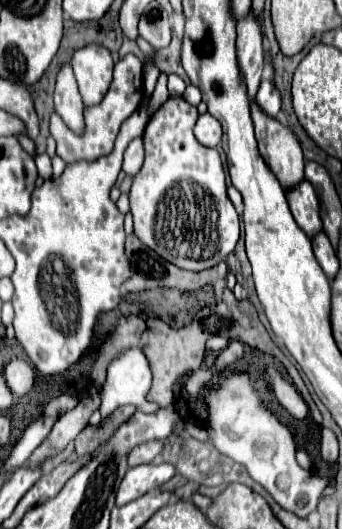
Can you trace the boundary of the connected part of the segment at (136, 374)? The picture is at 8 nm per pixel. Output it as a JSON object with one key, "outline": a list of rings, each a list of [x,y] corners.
{"outline":[[[130,348],[108,366],[108,380],[102,388],[102,418],[108,418],[118,406],[134,405],[142,412],[154,412],[160,406],[146,402],[150,390],[150,368],[142,350]]]}

